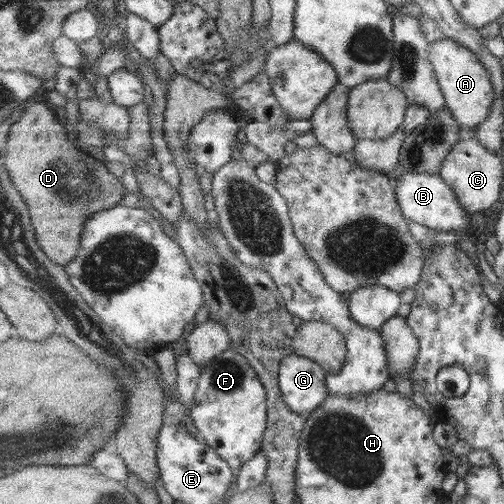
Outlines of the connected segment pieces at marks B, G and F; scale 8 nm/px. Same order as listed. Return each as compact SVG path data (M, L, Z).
M405 172L398 176L395 182L398 201L408 220L423 224L438 231L451 232L465 230L471 224L469 212L461 206L460 200L447 182L440 176Z
M290 354L280 366L280 388L285 402L297 414L312 413L329 396L324 367L304 355Z
M226 350L216 356L211 364L202 368L199 379L199 390L193 401L190 412L192 422L199 432L200 438L205 440L217 454L221 455L231 466L235 476L241 472L242 466L249 462L261 450L264 432L268 428L268 392L264 388L257 371L250 362L236 350Z

